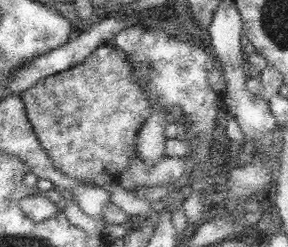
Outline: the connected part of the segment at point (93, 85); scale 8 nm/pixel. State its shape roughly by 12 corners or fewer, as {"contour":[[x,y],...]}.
{"contour":[[110,43],[21,92],[53,166],[116,181],[154,109]]}

